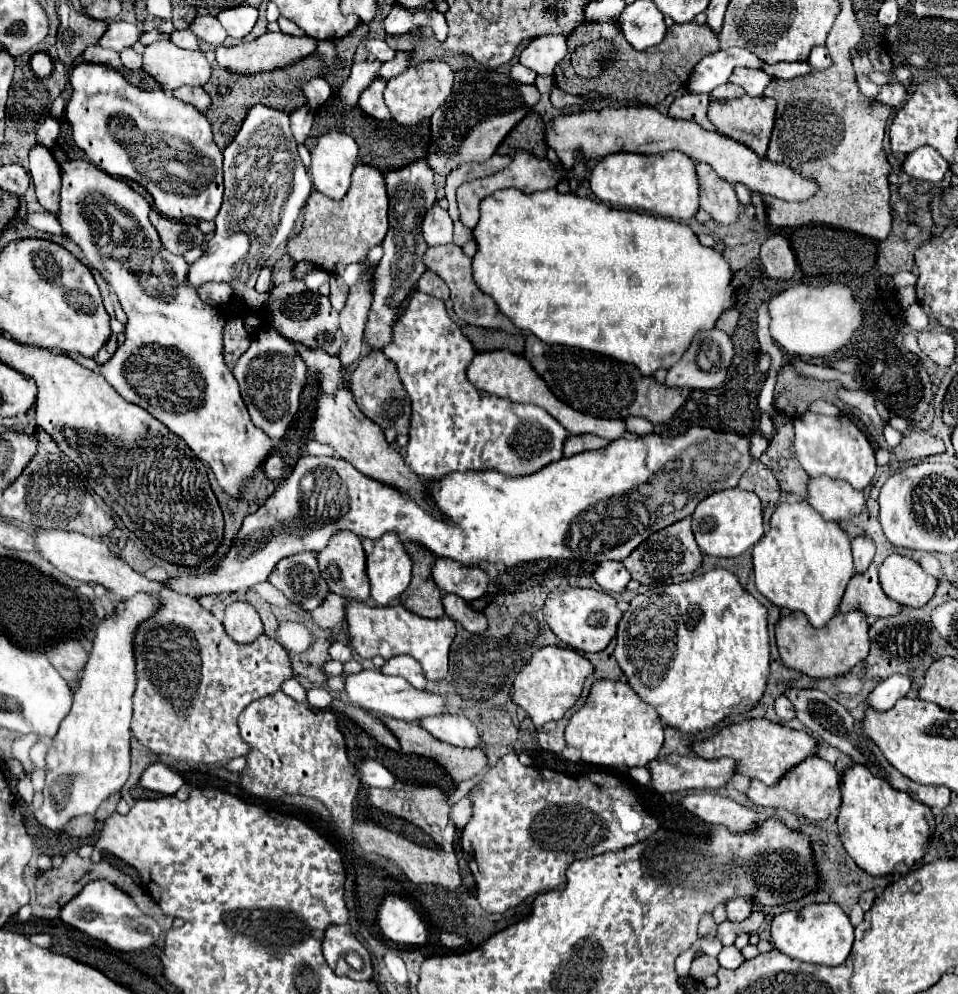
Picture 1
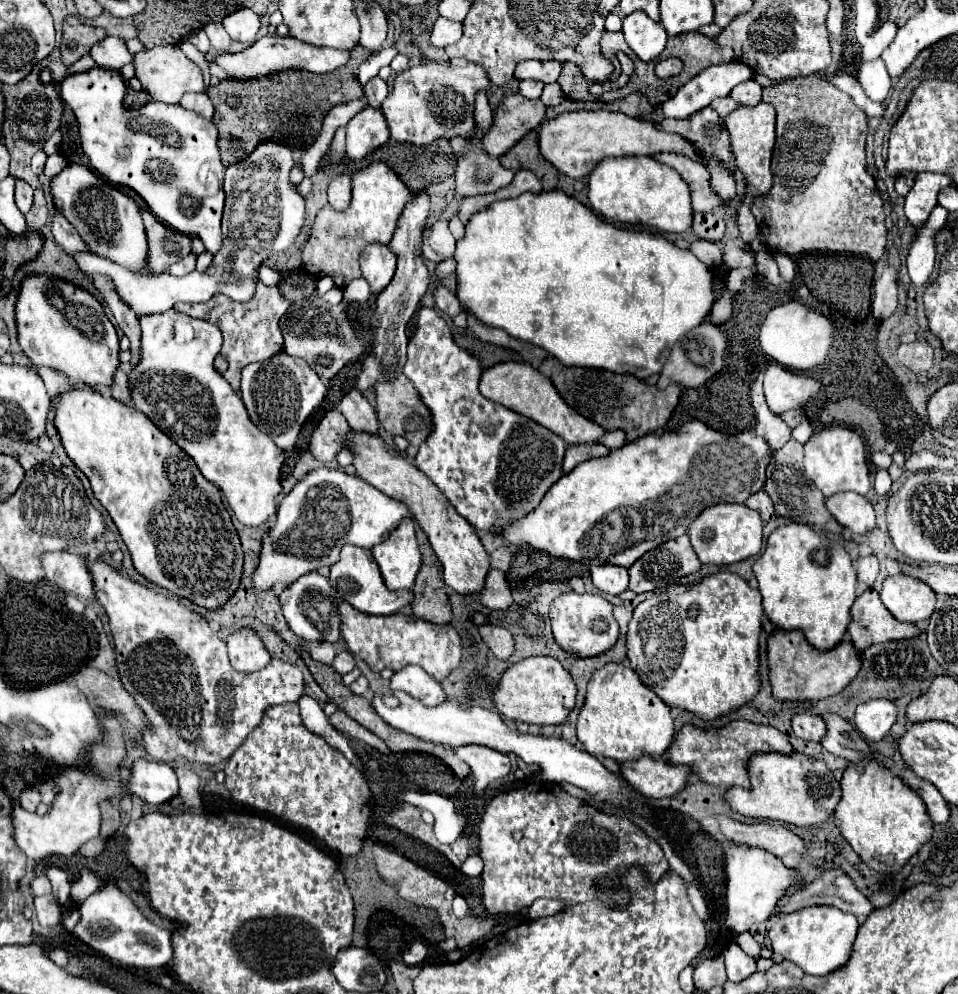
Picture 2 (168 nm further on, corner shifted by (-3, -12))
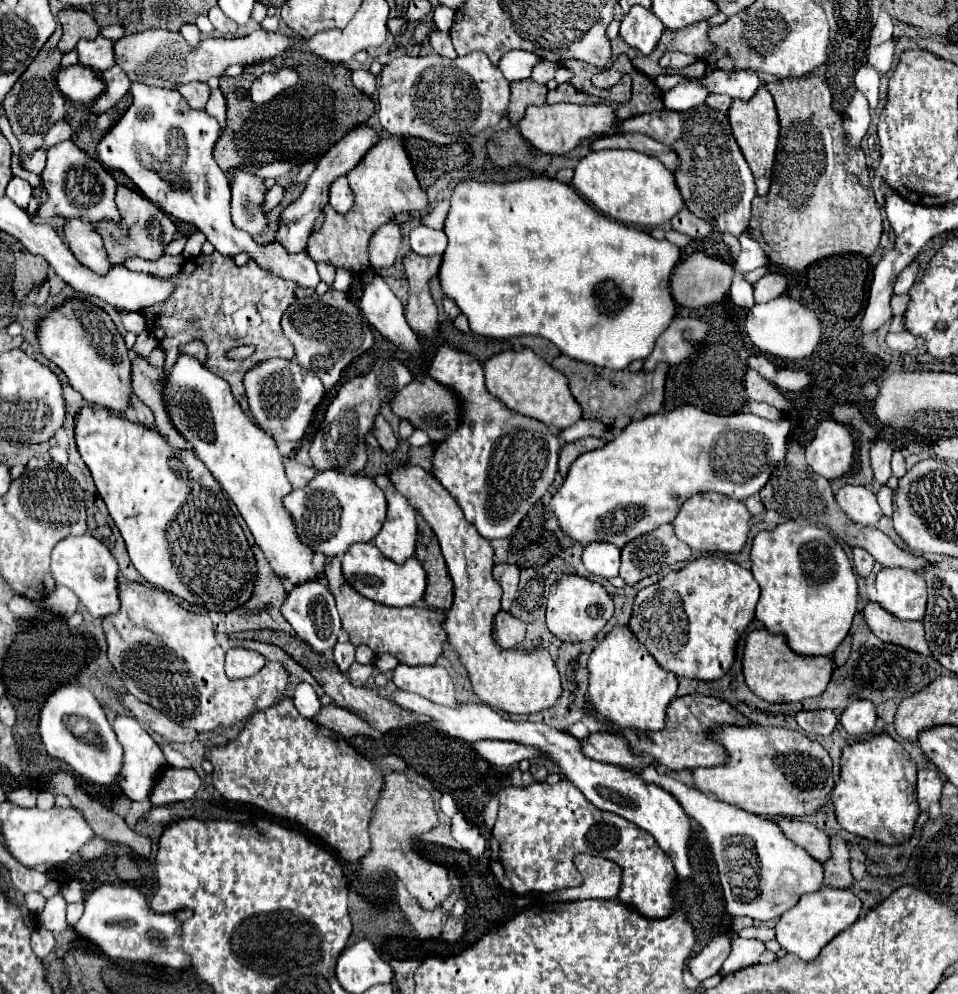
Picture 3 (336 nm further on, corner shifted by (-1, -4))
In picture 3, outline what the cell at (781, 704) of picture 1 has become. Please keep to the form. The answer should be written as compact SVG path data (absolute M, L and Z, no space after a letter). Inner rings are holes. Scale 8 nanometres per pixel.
M816 710L816 712L798 712L796 720L804 732L810 734L832 734L836 726L836 716L832 710Z

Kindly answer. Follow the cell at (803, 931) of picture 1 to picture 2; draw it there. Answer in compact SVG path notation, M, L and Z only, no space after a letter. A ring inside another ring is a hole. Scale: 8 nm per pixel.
M812 906L792 914L782 914L778 920L774 920L768 938L776 954L798 964L806 974L826 976L848 964L856 932L858 920L854 916L848 916L832 906Z

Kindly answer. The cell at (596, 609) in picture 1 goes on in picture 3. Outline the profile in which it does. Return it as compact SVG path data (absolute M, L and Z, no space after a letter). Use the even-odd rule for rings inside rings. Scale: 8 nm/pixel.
M566 574L556 584L552 584L548 602L546 602L546 622L550 632L564 642L586 642L594 640L594 636L606 626L606 622L614 614L612 598L608 596L606 588L598 582L586 580L582 576Z

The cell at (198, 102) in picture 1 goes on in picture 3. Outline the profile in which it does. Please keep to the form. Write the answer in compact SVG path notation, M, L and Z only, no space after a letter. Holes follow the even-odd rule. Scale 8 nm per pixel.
M202 82L182 84L182 86L178 86L178 92L186 98L188 106L196 108L196 110L204 110L204 106L208 102L208 96L210 96L208 84L202 84Z

